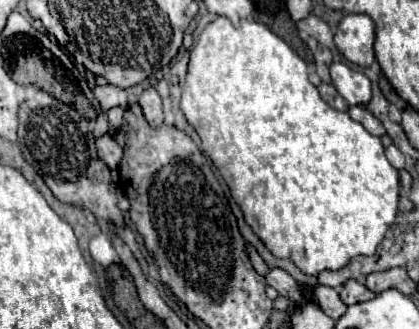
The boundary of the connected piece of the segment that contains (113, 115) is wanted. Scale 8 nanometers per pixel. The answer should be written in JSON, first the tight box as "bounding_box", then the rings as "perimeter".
{"bounding_box":[107,107,123,135],"perimeter":[[[113,107],[107,111],[107,119],[109,119],[109,133],[113,135],[119,127],[121,127],[123,122],[123,107]]]}

